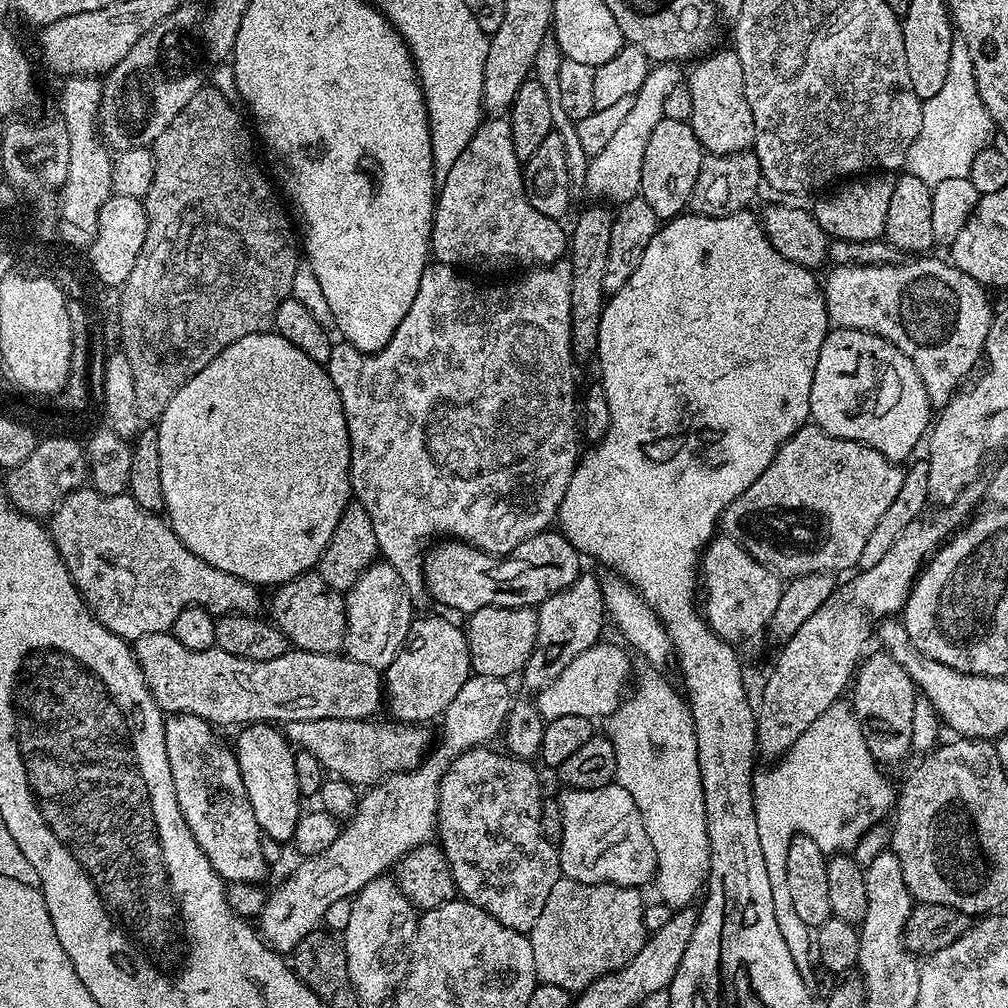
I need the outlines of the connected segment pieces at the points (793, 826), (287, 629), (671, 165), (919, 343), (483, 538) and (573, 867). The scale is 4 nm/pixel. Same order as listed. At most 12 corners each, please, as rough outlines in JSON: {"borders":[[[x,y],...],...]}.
{"borders":[[[839,700],[752,797],[778,930],[804,981],[812,930],[786,886],[796,836],[851,853],[896,792]],[[304,572],[279,585],[274,623],[301,652],[339,653],[344,596]],[[662,119],[639,195],[667,222],[689,207],[705,155],[689,121]],[[932,254],[836,266],[829,321],[880,336],[947,404],[994,307]],[[429,263],[326,365],[352,495],[425,595],[504,558],[582,455],[571,263]],[[564,790],[563,879],[643,889],[656,855],[630,790]]]}

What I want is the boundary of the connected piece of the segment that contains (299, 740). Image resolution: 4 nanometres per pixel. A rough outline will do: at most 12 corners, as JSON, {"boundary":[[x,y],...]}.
{"boundary":[[289,720],[293,747],[356,788],[416,768],[425,725]]}

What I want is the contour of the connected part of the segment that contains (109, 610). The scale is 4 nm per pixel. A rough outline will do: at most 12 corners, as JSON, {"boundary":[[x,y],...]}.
{"boundary":[[76,488],[54,546],[92,617],[135,642],[195,604],[261,611],[130,495]]}

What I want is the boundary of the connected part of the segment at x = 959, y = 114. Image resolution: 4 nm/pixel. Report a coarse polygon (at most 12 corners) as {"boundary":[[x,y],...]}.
{"boundary":[[953,35],[942,90],[921,103],[907,175],[967,177],[993,143],[966,38]]}

